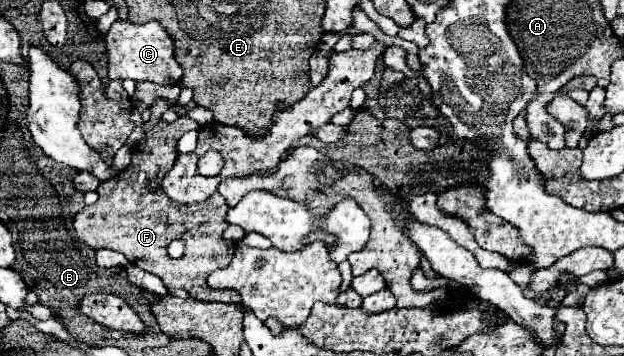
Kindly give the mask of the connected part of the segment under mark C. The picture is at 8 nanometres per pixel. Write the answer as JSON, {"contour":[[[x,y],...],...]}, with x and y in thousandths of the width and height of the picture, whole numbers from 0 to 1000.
{"contour":[[[184,59],[168,98],[168,132],[175,222],[242,228],[269,239],[287,230],[293,211],[290,183],[277,160],[277,110],[268,98],[258,65],[239,59],[232,70],[213,70],[207,59]]]}

